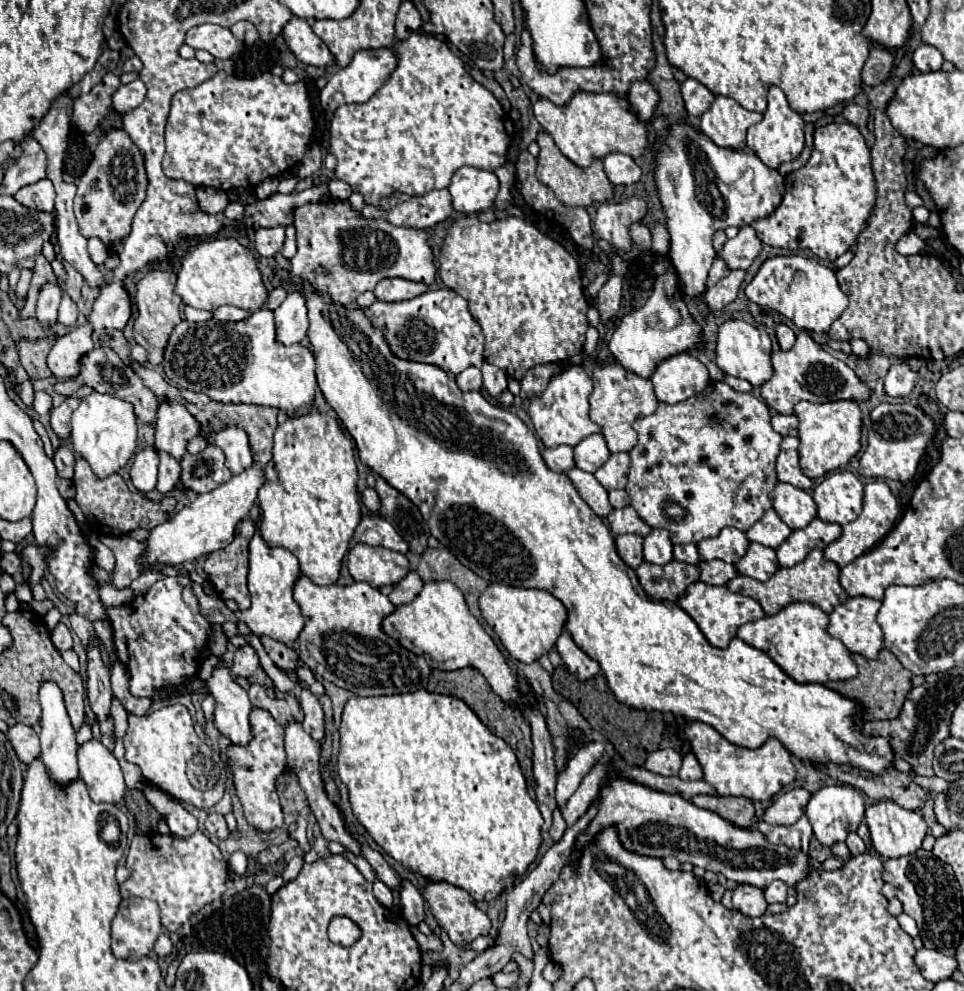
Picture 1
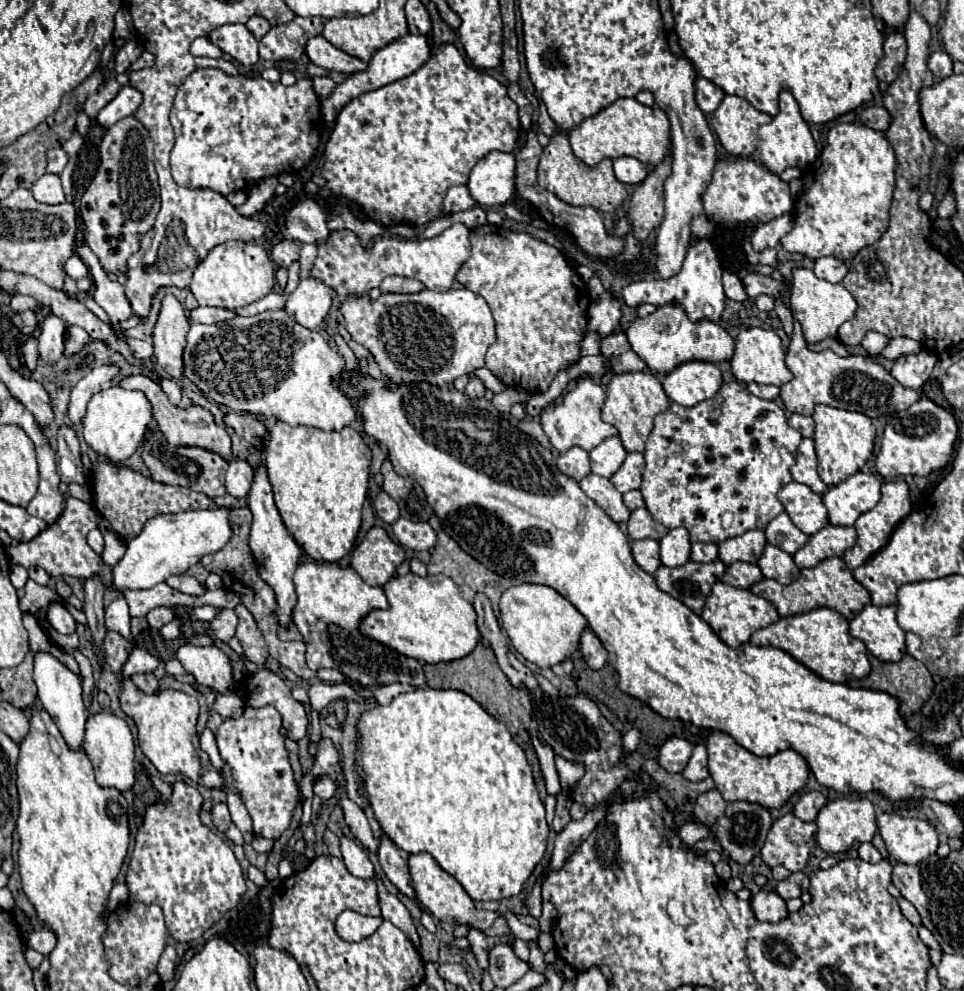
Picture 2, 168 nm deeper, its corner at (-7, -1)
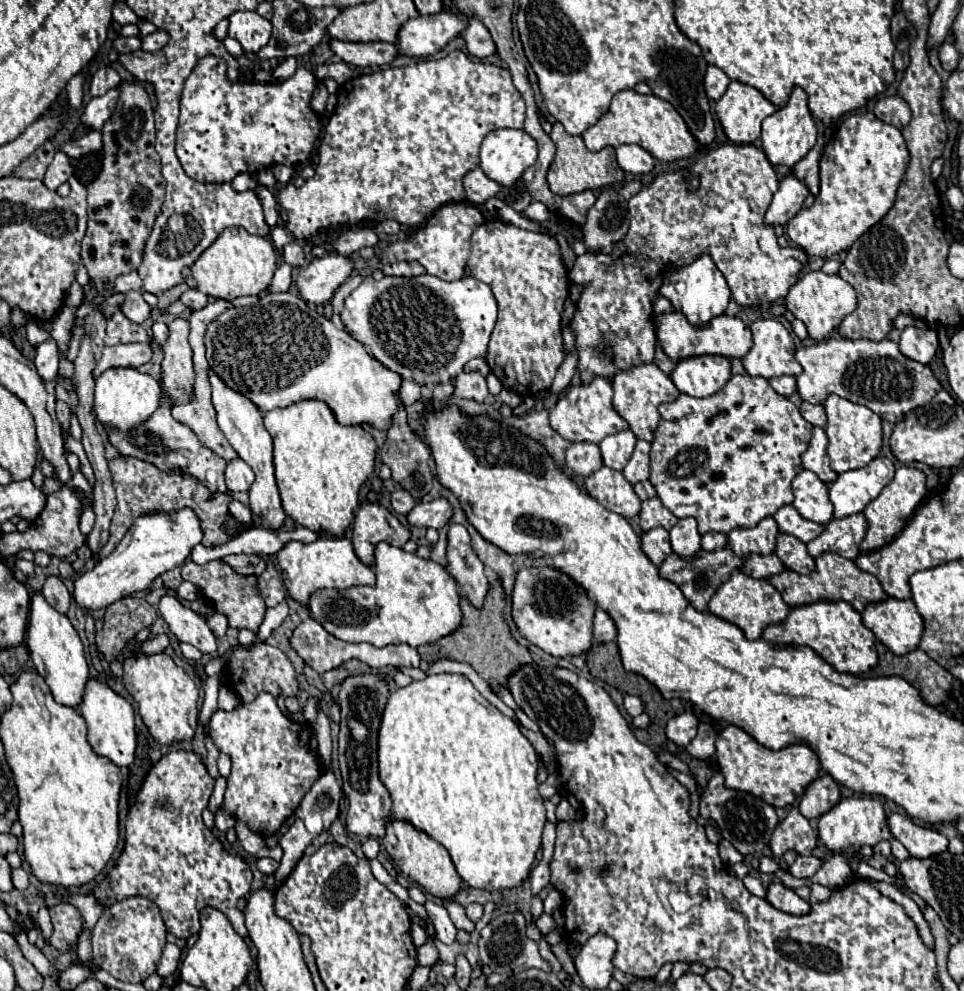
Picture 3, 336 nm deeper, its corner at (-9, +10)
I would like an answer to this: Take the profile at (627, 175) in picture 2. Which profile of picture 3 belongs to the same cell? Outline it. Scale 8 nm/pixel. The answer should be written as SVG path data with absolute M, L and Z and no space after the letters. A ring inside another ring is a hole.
M621 145L617 147L617 163L627 173L643 175L653 169L655 159L639 145Z

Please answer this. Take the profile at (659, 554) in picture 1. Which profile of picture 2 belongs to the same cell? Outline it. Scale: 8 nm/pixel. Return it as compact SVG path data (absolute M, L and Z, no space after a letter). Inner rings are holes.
M685 528L669 530L667 536L659 540L659 554L665 566L669 568L683 566L691 554L691 542L689 542L687 530Z

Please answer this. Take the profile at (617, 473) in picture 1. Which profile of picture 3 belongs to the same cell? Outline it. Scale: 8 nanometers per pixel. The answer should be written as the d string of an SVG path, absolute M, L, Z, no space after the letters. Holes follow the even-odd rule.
M637 441L633 457L623 469L623 475L631 485L649 479L649 449L651 449L649 441Z

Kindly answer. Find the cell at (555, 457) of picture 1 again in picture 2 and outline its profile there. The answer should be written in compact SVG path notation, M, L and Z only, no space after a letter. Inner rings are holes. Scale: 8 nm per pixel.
M573 446L573 448L569 448L567 452L563 452L557 458L557 468L563 474L567 474L567 476L571 476L571 478L575 478L579 482L583 476L587 476L591 472L591 468L589 468L589 454L583 448Z

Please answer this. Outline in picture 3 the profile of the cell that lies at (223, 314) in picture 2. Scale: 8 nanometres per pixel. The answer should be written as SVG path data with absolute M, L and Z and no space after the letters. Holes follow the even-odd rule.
M187 289L187 291L179 297L179 301L181 301L185 307L189 307L189 309L199 311L199 309L203 309L203 307L207 305L207 295L201 293L199 289Z

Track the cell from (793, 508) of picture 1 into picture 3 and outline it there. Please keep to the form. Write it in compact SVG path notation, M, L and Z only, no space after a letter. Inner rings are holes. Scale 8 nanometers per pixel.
M801 471L793 479L793 507L809 521L827 525L833 519L833 505L829 501L827 485L813 473Z

